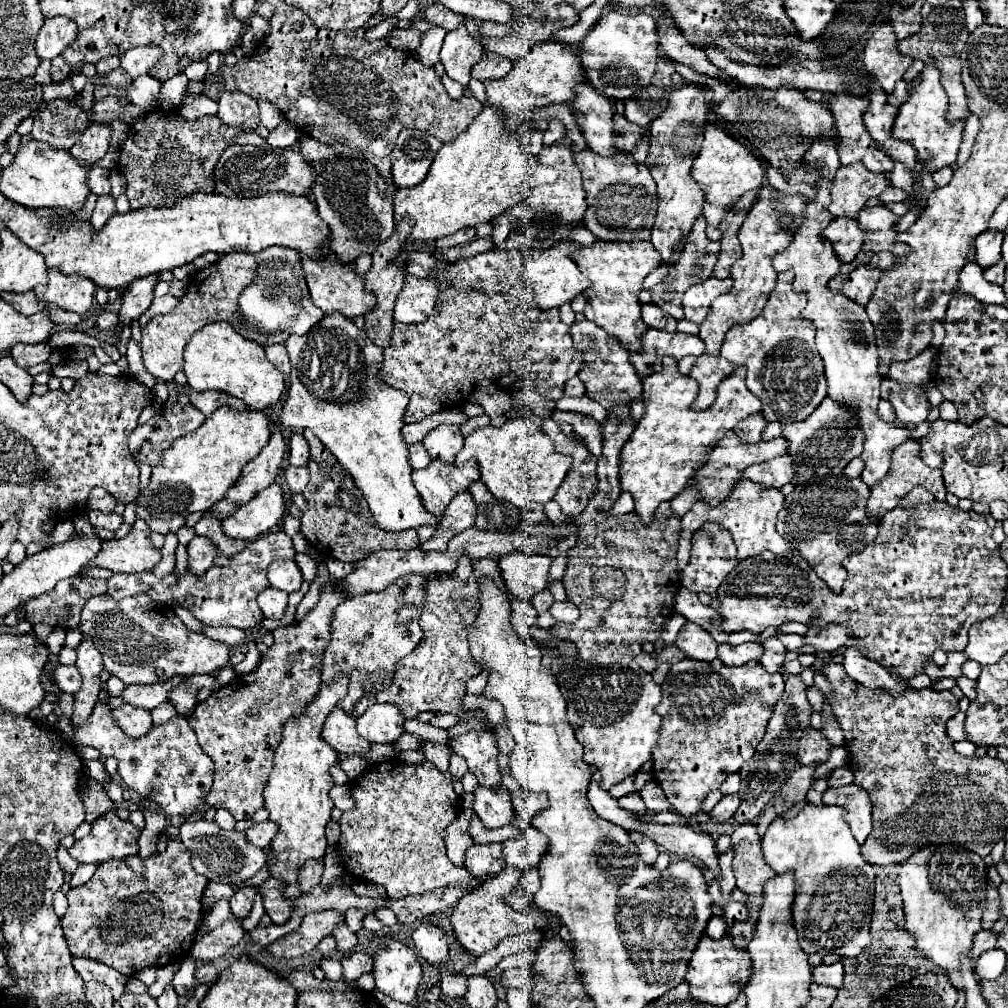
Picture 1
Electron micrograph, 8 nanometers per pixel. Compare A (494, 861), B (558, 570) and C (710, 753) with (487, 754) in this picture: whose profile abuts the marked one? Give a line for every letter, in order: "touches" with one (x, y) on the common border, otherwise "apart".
A: apart
B: apart
C: apart

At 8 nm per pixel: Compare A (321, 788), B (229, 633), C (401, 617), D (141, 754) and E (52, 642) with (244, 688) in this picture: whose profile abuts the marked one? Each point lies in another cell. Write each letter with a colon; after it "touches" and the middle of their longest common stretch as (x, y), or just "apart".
A: touches (280, 741)
B: apart
C: touches (331, 637)
D: touches (205, 754)
E: apart

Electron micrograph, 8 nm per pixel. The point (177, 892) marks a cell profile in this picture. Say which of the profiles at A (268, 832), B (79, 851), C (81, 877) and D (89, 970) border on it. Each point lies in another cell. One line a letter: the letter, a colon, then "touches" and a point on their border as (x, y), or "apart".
A: apart
B: touches (117, 858)
C: touches (88, 880)
D: touches (105, 964)

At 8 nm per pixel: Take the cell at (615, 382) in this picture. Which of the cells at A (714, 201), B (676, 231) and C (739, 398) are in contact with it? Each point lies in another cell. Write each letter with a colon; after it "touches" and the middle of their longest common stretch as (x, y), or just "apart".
A: apart
B: apart
C: touches (642, 388)

